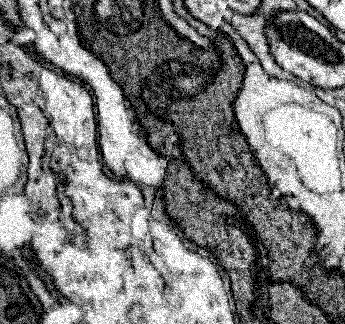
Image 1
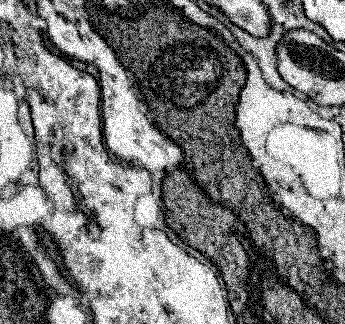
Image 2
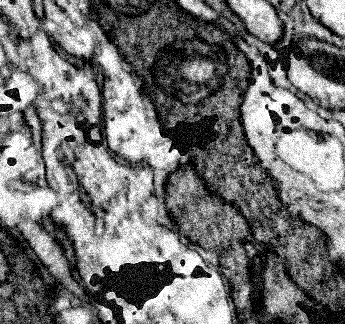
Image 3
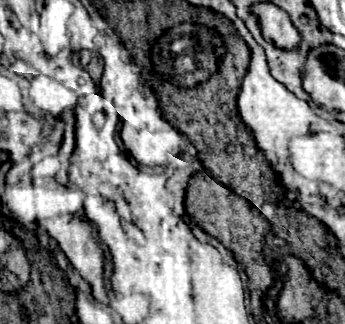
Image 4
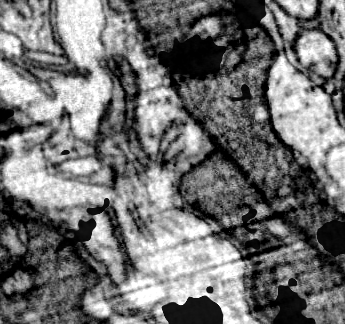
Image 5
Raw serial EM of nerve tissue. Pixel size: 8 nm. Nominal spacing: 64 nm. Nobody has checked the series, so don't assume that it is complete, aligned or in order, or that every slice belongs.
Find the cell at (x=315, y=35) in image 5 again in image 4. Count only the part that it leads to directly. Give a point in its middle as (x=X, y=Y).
(x=276, y=26)

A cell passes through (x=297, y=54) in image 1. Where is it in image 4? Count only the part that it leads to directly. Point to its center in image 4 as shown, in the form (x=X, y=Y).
(x=336, y=82)

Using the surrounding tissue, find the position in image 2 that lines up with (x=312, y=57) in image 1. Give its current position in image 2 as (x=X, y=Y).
(x=308, y=70)

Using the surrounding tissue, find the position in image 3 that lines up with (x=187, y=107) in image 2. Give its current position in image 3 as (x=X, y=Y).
(x=187, y=107)

